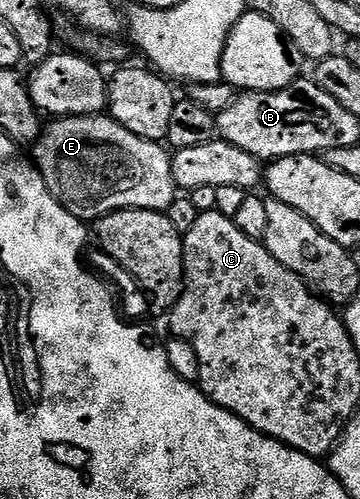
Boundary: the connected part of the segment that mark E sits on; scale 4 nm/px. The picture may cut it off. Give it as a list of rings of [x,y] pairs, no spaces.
[[[110,115],[60,117],[52,120],[40,133],[33,152],[33,164],[45,179],[51,194],[80,219],[98,219],[119,209],[166,211],[177,196],[175,175],[171,166],[172,154],[158,141],[146,141],[143,137],[133,135],[133,131],[126,129]]]

